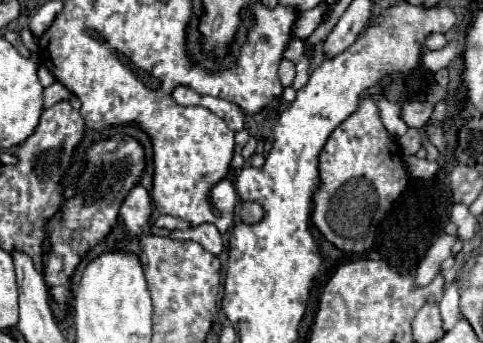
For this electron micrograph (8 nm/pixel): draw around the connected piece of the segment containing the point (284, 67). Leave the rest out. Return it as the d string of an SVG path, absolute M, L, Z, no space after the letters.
M284 59L284 61L280 63L278 75L280 75L280 81L282 81L282 85L284 85L284 87L292 85L292 81L294 81L294 65L292 65L292 61Z

